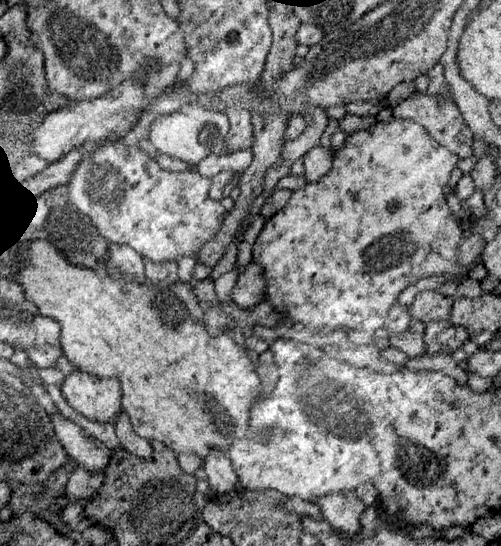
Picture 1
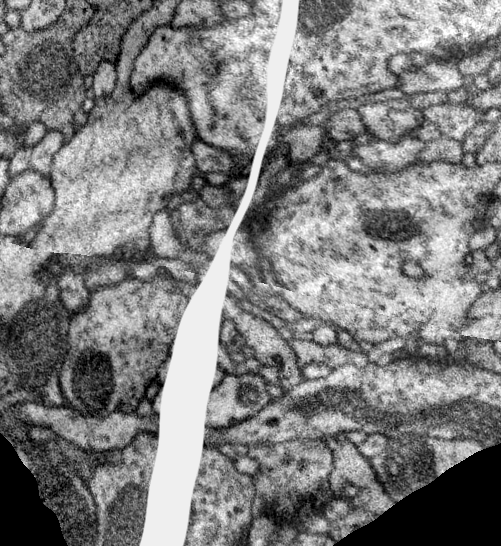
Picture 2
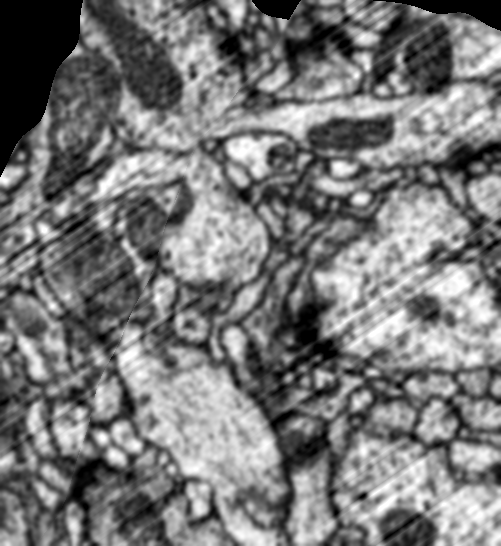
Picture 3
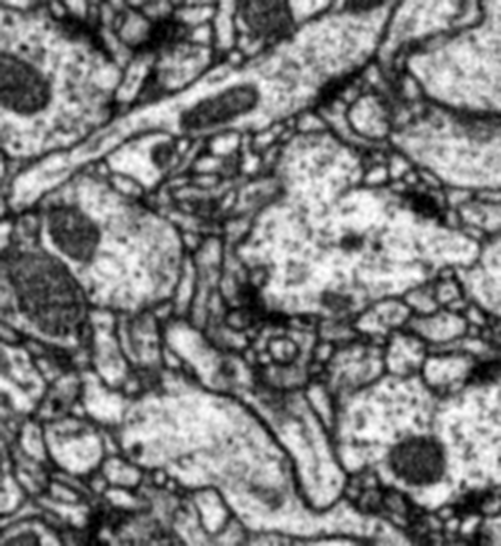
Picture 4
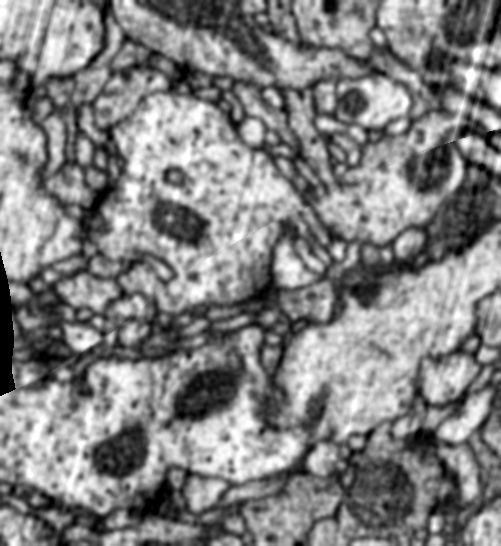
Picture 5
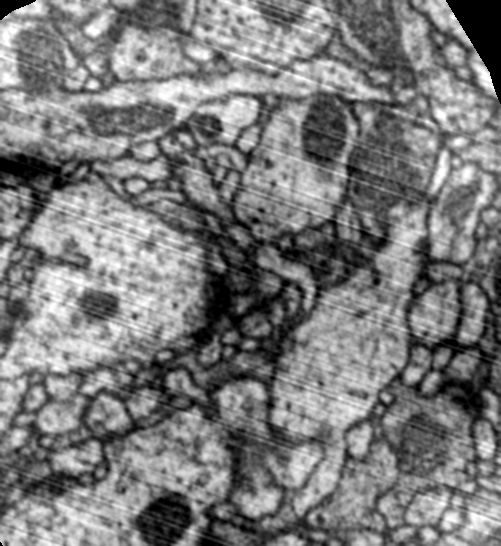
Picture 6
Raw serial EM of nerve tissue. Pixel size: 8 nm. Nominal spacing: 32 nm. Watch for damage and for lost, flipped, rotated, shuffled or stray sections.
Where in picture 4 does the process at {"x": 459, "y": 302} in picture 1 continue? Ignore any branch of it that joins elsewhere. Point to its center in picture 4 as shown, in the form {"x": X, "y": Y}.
{"x": 446, "y": 325}

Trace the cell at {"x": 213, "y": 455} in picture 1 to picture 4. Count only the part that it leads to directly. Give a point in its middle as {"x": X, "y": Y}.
{"x": 209, "y": 503}

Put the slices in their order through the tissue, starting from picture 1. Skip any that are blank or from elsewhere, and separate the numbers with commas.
1, 5, 2, 6, 3, 4

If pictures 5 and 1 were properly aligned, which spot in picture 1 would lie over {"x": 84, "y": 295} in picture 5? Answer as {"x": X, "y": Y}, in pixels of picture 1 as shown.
{"x": 485, "y": 322}

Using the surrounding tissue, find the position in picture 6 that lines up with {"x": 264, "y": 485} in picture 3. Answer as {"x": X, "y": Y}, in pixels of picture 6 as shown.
{"x": 292, "y": 444}

